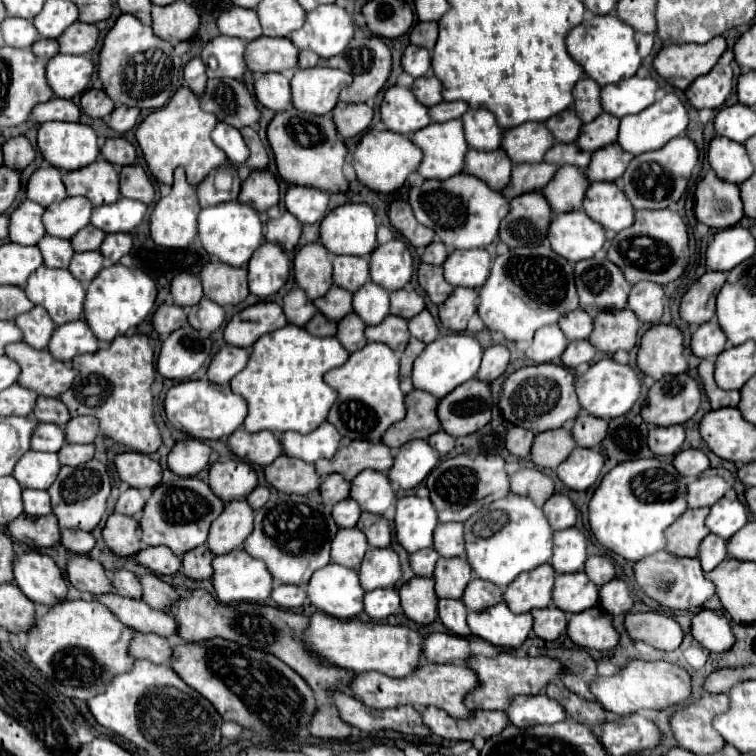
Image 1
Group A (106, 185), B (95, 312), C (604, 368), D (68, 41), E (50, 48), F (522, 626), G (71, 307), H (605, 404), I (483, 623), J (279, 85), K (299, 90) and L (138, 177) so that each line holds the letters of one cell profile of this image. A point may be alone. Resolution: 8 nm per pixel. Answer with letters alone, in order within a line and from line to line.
A
B
C H
D
E
F I
G
J
K
L

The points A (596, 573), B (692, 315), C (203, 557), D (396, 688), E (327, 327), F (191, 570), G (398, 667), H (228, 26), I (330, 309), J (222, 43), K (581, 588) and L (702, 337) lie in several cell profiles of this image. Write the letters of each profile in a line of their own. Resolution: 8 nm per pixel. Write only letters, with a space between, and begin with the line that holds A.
A
B
C F
D
E
G
H
I
J
K
L

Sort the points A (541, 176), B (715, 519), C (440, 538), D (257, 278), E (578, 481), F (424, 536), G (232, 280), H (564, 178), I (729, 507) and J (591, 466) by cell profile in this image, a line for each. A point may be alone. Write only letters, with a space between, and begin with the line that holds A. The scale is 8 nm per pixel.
A
B I
C
D
E J
F
G
H

